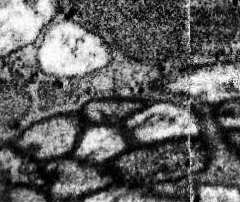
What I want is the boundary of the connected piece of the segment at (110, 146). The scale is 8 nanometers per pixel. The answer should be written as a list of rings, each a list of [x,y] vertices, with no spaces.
[[[89,125],[83,129],[75,151],[71,153],[79,161],[109,163],[121,153],[131,149],[131,141],[123,131],[123,125]]]

